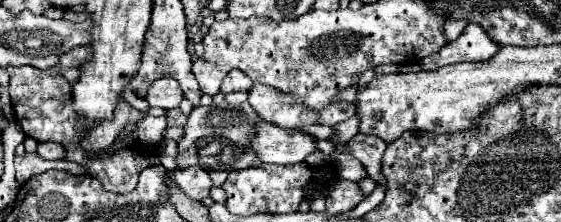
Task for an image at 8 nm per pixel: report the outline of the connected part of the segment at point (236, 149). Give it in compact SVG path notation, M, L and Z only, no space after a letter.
M241 103L239 107L219 109L219 107L195 107L187 119L183 139L177 141L177 167L187 169L193 165L203 167L215 187L221 187L227 175L235 169L251 167L257 159L257 153L249 149L249 125L253 121L261 121L249 103Z

